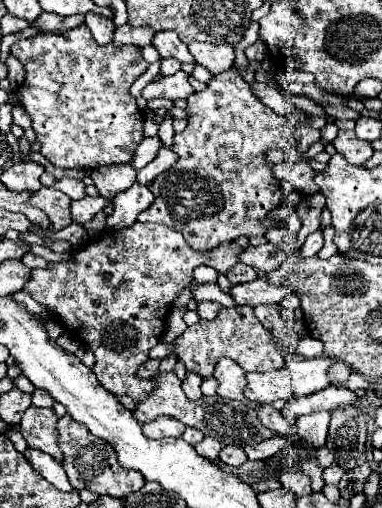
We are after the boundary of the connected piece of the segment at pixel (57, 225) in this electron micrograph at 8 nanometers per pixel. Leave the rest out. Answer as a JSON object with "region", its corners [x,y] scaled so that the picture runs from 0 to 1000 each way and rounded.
{"region":[[[102,372],[81,396],[118,415],[134,435],[128,451],[107,451],[107,459],[149,457],[191,437],[183,421],[188,394],[170,380],[149,372]]]}

